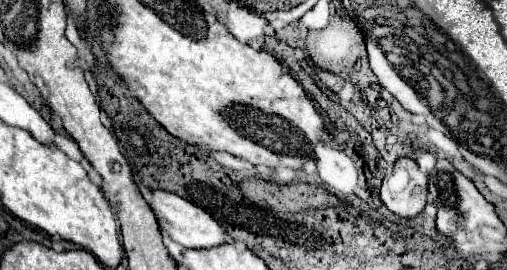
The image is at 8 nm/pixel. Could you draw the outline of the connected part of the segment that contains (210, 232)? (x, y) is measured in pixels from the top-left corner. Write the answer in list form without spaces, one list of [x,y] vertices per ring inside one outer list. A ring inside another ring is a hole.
[[[147,189],[145,197],[151,203],[151,207],[155,209],[159,225],[171,235],[173,241],[177,241],[185,249],[209,249],[209,247],[219,247],[219,245],[227,243],[227,231],[205,209],[189,203],[187,199],[183,199],[179,195],[167,193],[167,191],[149,191]]]

